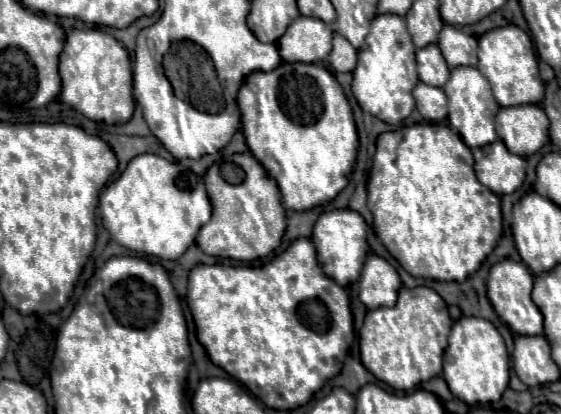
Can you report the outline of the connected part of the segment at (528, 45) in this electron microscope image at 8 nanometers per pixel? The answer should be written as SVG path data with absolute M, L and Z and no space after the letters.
M516 24L488 30L478 38L478 70L490 82L500 106L538 104L544 98L544 82L538 74L538 62L530 36Z

